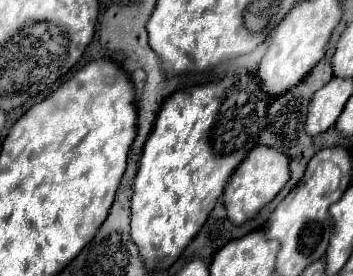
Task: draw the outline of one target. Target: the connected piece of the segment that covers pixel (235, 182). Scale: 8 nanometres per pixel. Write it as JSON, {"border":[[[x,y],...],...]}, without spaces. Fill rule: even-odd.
{"border":[[[258,145],[254,147],[248,157],[238,165],[238,169],[232,173],[226,189],[224,189],[224,205],[228,211],[228,219],[234,225],[242,225],[244,221],[252,219],[258,215],[258,211],[262,207],[266,207],[288,183],[290,179],[290,169],[288,169],[290,159],[284,157],[284,153],[266,147],[266,145]]]}

